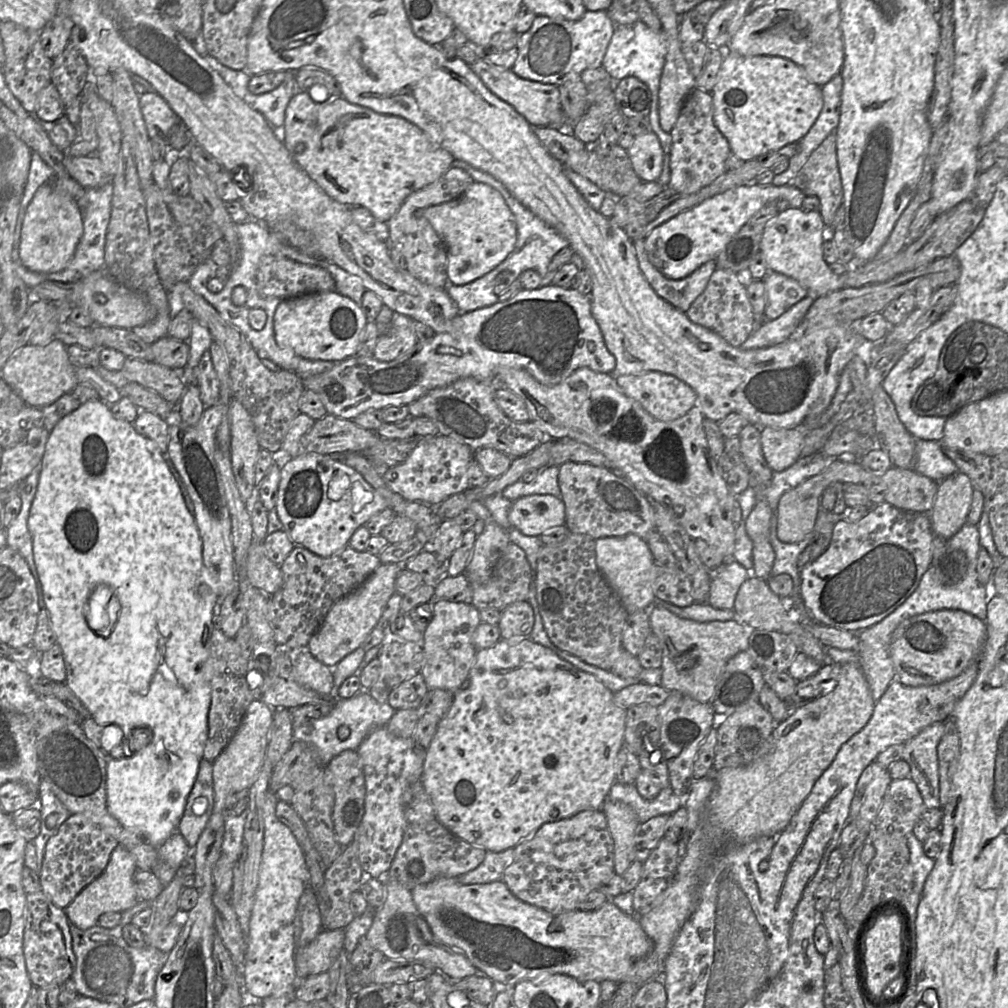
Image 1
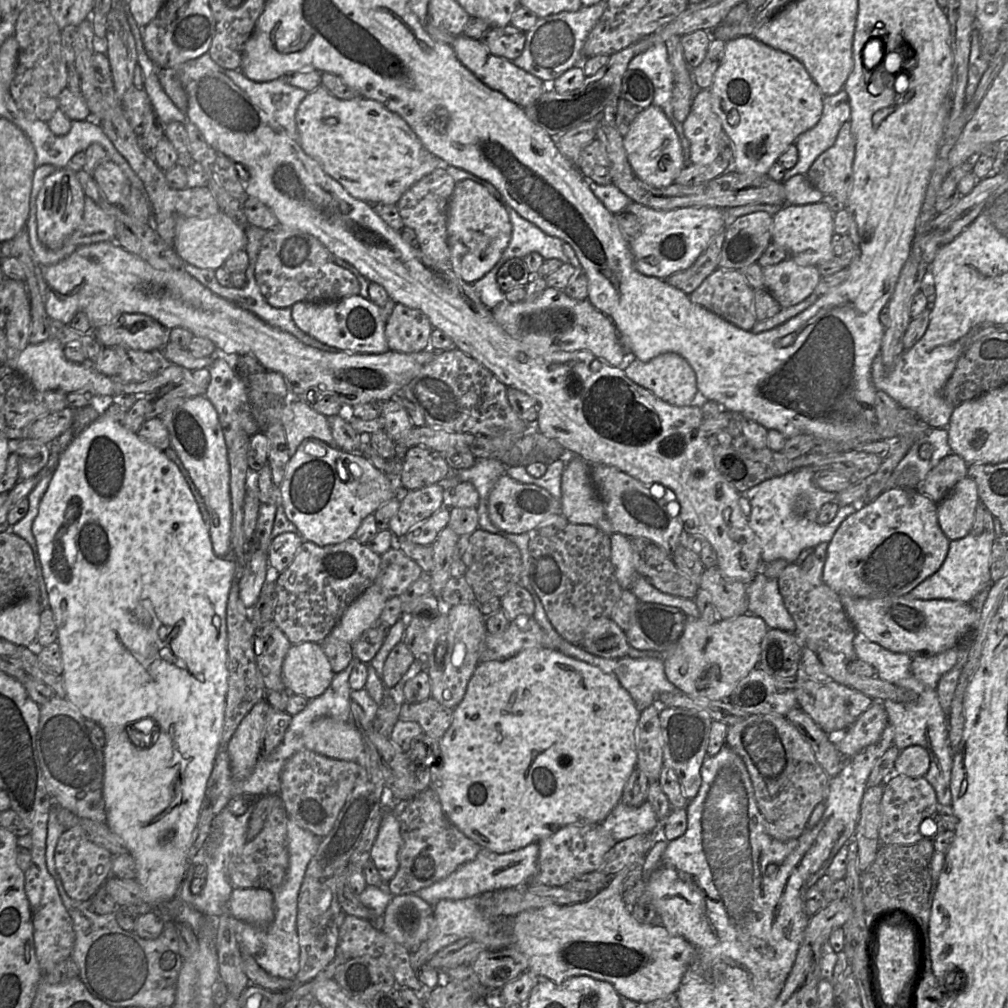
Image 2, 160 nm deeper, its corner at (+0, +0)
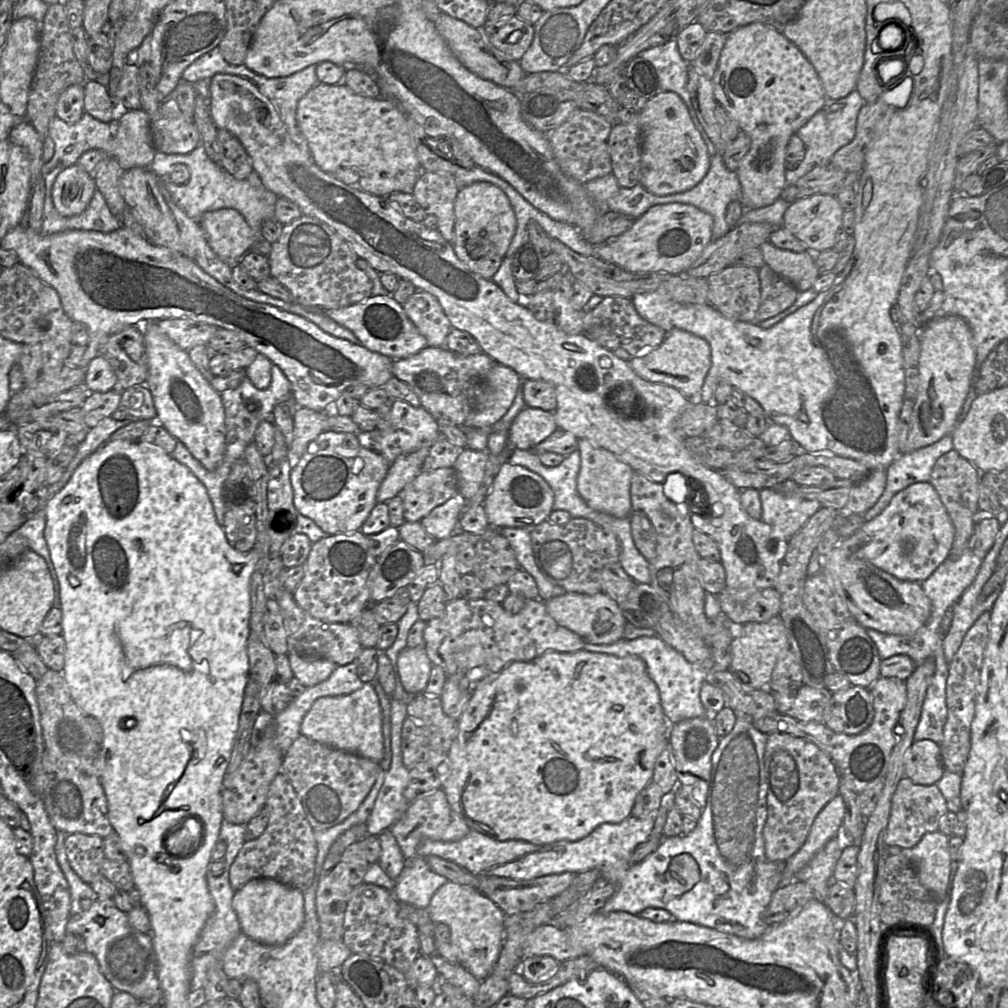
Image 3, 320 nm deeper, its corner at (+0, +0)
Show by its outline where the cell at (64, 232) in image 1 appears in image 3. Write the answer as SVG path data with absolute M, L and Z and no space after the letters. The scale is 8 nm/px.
M77 164L64 168L52 187L52 201L63 217L81 214L96 190L92 175Z

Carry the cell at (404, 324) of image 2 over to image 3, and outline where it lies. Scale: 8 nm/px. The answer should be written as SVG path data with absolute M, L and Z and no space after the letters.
M416 290L403 309L427 341L428 347L442 347L453 329L438 300L430 293Z

